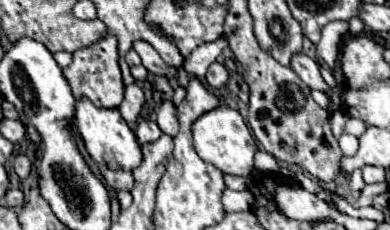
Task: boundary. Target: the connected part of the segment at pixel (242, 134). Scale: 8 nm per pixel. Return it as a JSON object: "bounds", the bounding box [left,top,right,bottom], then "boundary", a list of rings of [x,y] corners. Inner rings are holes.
{"bounds":[192,106,258,176],"boundary":[[[220,106],[212,112],[206,112],[204,116],[200,116],[194,122],[192,134],[194,134],[194,148],[204,162],[214,164],[224,174],[250,176],[250,172],[254,168],[254,154],[258,150],[258,144],[238,110],[228,108],[228,106]]]}

